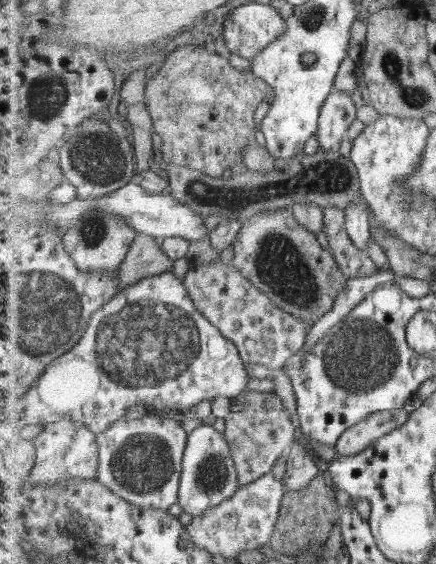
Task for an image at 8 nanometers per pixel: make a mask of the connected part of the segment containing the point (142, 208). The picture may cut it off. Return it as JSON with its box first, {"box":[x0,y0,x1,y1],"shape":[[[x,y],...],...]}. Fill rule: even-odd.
{"box":[64,179,211,242],"shape":[[[136,179],[123,188],[101,198],[94,200],[77,197],[64,204],[65,231],[72,228],[88,211],[105,211],[113,214],[115,219],[127,221],[127,224],[131,225],[138,233],[151,235],[159,240],[180,236],[190,242],[196,242],[198,239],[201,241],[202,237],[211,231],[205,224],[204,216],[178,201],[172,193],[150,193],[144,187],[140,187],[140,184],[136,183]]]}

